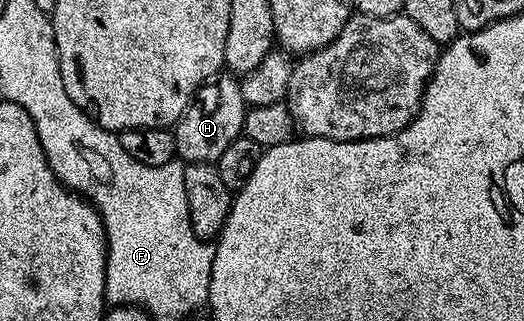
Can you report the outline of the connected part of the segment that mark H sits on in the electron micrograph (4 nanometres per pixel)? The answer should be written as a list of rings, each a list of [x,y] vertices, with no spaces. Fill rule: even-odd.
[[[218,76],[205,82],[197,89],[189,107],[181,114],[181,118],[172,127],[176,157],[182,163],[211,162],[216,164],[219,156],[236,138],[242,137],[245,129],[245,111],[240,81],[236,77]]]

